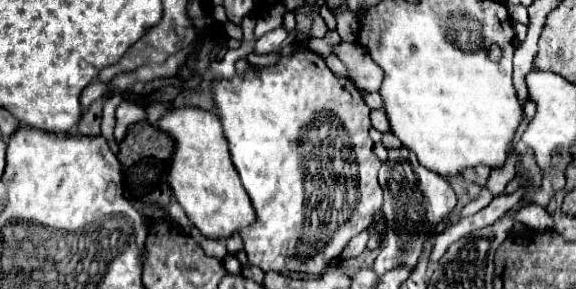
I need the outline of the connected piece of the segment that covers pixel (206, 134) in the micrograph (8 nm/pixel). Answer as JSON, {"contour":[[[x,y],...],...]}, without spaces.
{"contour":[[[171,108],[155,124],[173,138],[173,162],[169,162],[169,188],[189,222],[207,238],[225,240],[229,234],[255,222],[253,204],[241,186],[231,162],[227,140],[217,114],[203,108]]]}

